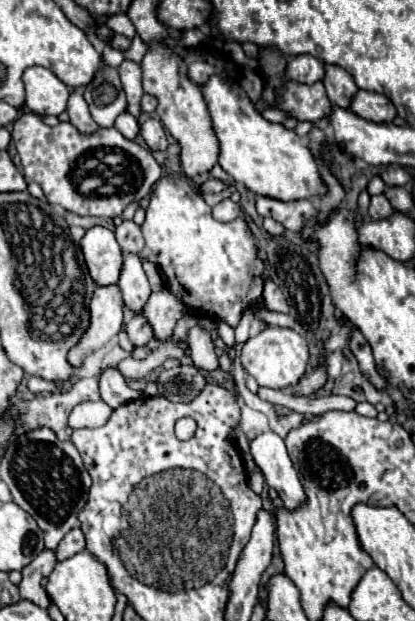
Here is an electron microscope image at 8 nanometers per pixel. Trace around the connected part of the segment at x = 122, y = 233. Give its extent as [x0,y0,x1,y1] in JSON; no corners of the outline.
[114,220,144,254]

